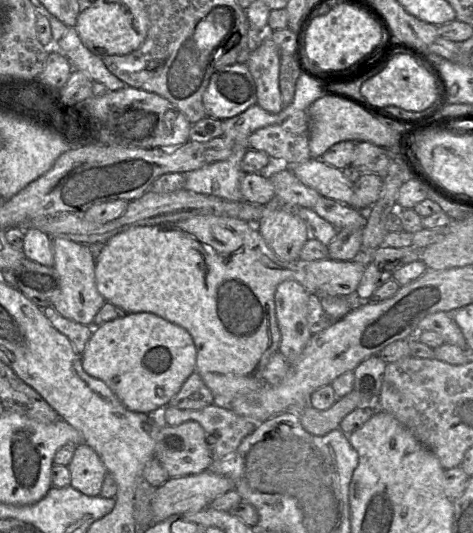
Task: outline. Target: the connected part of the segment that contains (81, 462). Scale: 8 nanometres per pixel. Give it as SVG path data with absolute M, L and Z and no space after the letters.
M86 443L78 444L67 467L71 473L70 486L87 496L100 495L108 472L100 456L92 447Z

